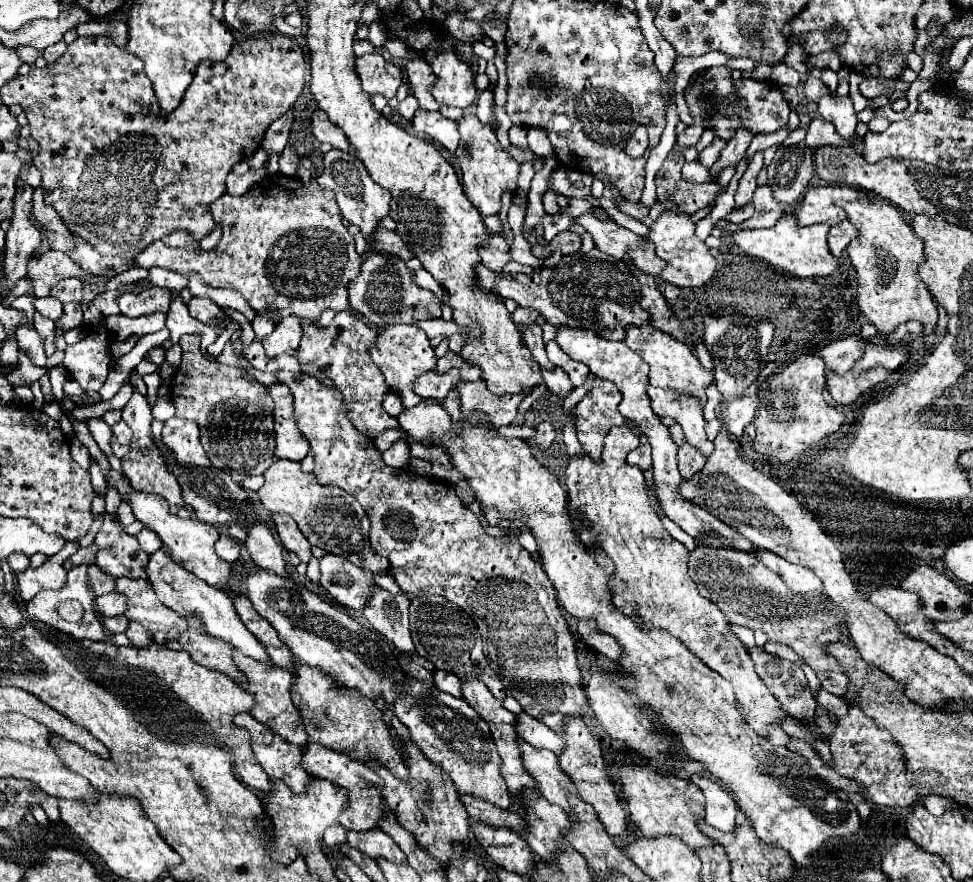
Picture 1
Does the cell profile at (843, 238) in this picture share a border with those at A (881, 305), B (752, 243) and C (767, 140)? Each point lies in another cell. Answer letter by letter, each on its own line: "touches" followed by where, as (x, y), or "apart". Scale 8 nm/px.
A: touches (855, 237)
B: touches (829, 247)
C: apart

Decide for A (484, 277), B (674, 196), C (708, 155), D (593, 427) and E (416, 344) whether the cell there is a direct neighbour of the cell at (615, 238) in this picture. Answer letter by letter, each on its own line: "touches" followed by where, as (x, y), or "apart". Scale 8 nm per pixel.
A: touches (608, 254)
B: apart
C: apart
D: apart
E: apart

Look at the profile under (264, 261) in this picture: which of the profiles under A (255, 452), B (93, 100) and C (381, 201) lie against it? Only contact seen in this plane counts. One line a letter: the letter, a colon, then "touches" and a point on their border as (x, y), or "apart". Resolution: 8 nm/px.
A: apart
B: touches (169, 235)
C: touches (334, 195)

